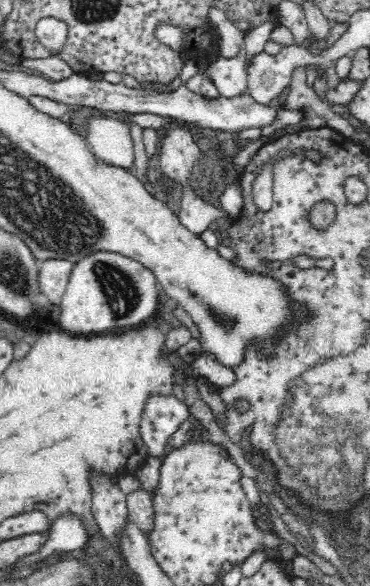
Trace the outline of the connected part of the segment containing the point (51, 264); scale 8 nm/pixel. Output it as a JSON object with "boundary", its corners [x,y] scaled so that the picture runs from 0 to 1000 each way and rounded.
{"boundary":[[[130,440],[105,449],[105,493],[132,507],[138,519],[162,519],[200,454],[200,447],[162,440]]]}

